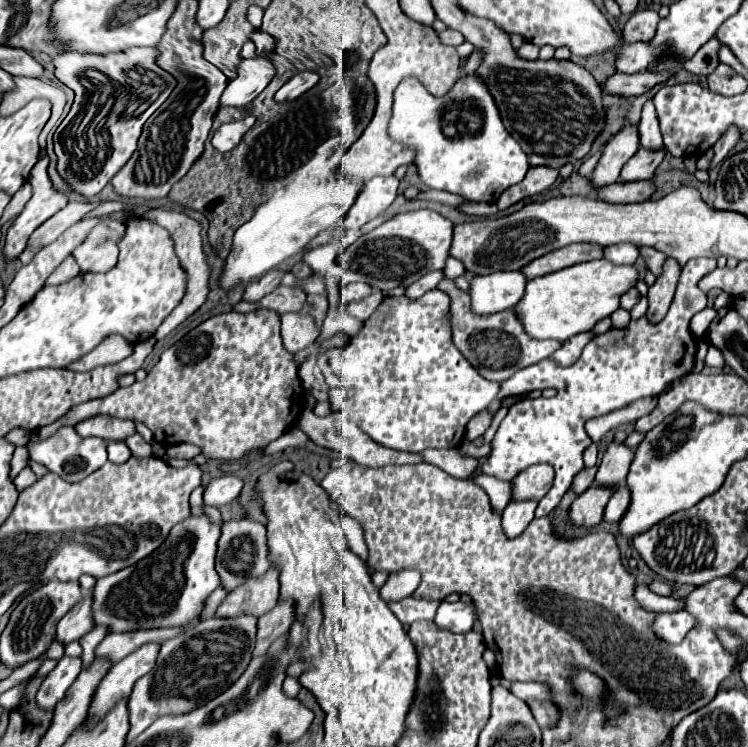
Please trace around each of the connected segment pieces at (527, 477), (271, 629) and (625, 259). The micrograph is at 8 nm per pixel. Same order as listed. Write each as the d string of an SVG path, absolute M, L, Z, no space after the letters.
M546 463L532 465L512 479L512 499L540 501L554 481L554 469Z
M290 601L278 603L272 611L268 611L266 615L262 615L258 619L258 631L256 631L256 649L254 649L254 657L256 655L264 655L264 651L268 651L268 647L280 637L284 635L290 625L292 625L292 617L294 615L294 605Z
M620 243L612 247L602 247L604 259L616 263L616 265L632 265L638 259L638 247L630 243Z

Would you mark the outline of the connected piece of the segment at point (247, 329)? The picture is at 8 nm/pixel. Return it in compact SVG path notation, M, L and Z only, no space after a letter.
M258 309L252 313L228 311L206 319L196 329L186 333L178 343L160 355L160 361L152 367L144 381L136 381L126 389L118 389L108 397L92 399L70 407L70 411L54 421L50 427L42 427L30 435L30 441L48 439L58 427L74 427L76 423L96 417L110 415L144 423L160 445L192 443L204 451L208 459L242 459L246 451L266 447L288 431L304 409L304 387L298 377L298 363L294 353L284 351L280 337L280 319L276 311Z

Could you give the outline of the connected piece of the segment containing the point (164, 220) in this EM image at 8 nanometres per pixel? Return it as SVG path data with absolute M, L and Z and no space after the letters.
M152 209L144 215L150 223L156 223L160 227L164 227L166 231L170 231L170 237L174 241L174 251L180 259L180 265L184 267L186 271L186 295L182 297L182 301L176 305L176 309L160 323L160 327L156 329L154 337L156 339L164 339L172 329L176 329L184 319L188 319L204 301L206 301L206 295L208 295L208 273L210 273L210 267L204 259L204 251L202 245L202 237L200 237L200 223L182 215L182 213L176 213L176 211L162 211L162 209Z

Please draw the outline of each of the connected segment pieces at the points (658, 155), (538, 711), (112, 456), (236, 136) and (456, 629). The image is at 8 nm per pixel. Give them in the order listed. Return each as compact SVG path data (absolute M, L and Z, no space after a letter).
M640 147L636 155L624 165L620 177L622 181L640 181L640 179L650 179L654 175L654 169L662 163L666 157L666 149L660 147L660 151L644 151Z
M528 701L536 723L540 725L540 729L552 729L558 723L558 709L552 703L540 703L540 701Z
M108 443L108 461L112 463L124 463L130 457L130 449L126 443Z
M248 115L248 117L242 119L242 121L222 125L222 127L214 133L212 145L214 145L218 151L232 151L232 149L242 141L244 133L246 133L254 123L256 123L256 117L254 117L254 115Z
M442 601L436 613L434 623L440 629L452 631L452 633L466 633L473 628L476 621L476 613L474 613L474 605L466 605L462 601L456 603L448 603Z

